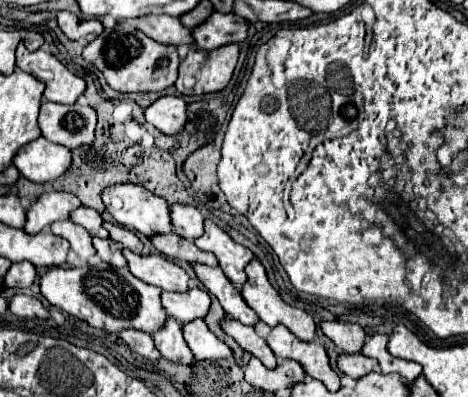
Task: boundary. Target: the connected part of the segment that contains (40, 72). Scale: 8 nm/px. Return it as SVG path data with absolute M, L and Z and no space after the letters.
M24 46L16 50L16 66L46 84L44 98L60 104L74 104L76 98L86 90L86 82L72 74L56 56L36 50L30 52Z

